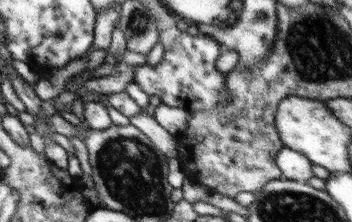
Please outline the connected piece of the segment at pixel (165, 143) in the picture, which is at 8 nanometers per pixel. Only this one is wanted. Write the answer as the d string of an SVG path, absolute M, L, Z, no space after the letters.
M142 110L142 113L136 117L130 117L130 124L142 131L153 143L157 150L165 154L169 158L179 158L179 144L175 135L166 131L156 118L148 116Z

